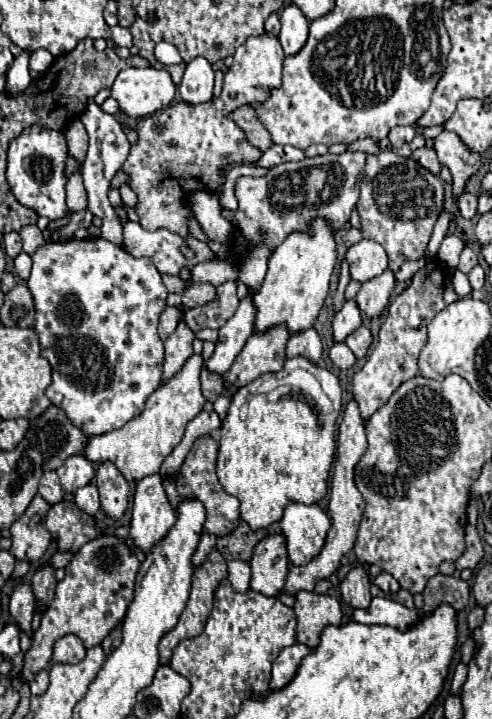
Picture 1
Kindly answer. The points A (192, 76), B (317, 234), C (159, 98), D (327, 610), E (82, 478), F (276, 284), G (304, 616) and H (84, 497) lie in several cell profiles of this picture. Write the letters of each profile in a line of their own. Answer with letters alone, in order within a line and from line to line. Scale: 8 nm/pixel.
A
B F
C
D G
E
H

